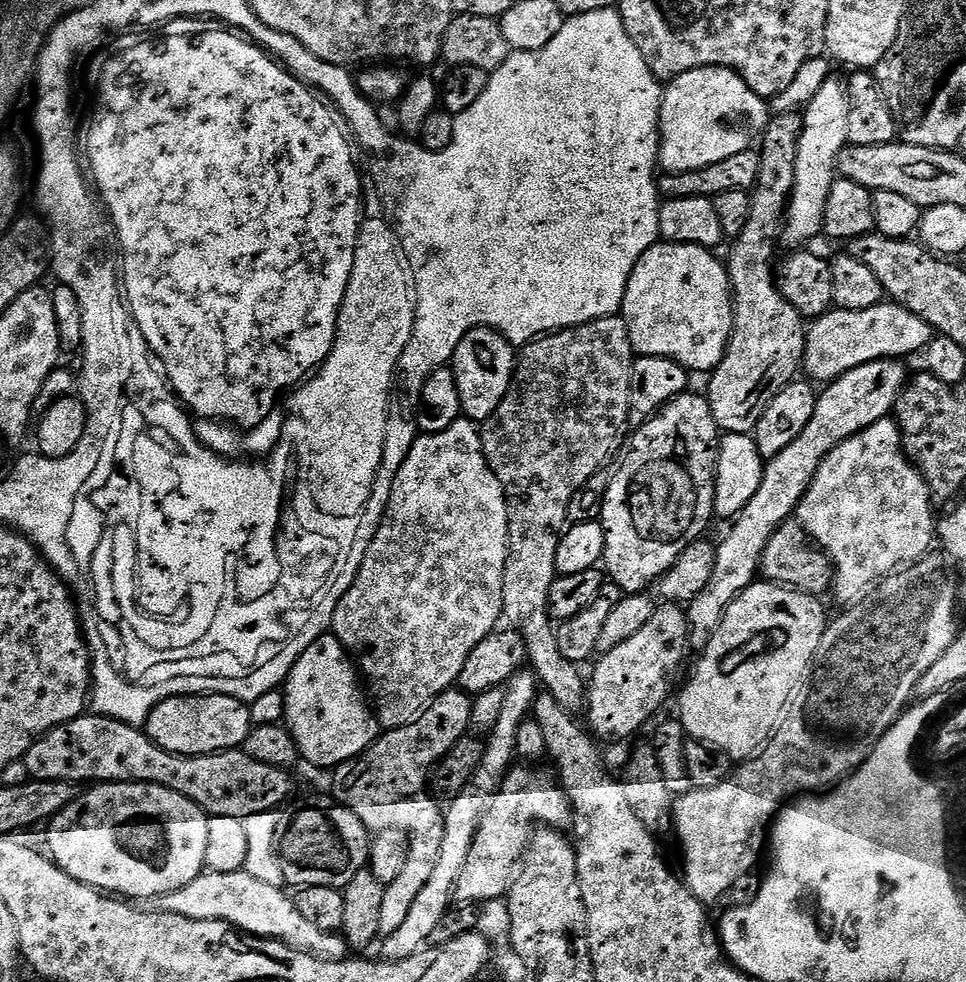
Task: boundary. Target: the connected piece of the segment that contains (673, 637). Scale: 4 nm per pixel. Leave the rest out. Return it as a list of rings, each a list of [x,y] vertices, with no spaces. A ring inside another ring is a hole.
[[[661,603],[654,610],[654,618],[650,618],[650,622],[646,622],[646,626],[642,626],[634,638],[622,642],[622,646],[614,646],[614,650],[603,653],[595,661],[596,669],[592,676],[590,672],[590,683],[586,688],[587,727],[601,741],[630,739],[663,706],[664,699],[672,688],[672,675],[679,670],[687,652],[690,652],[687,611],[679,604]]]

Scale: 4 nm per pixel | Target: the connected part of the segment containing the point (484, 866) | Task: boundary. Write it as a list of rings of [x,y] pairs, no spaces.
[[[536,766],[513,767],[500,789],[492,795],[488,808],[482,814],[470,854],[466,854],[466,864],[462,874],[458,874],[457,901],[480,906],[487,900],[507,897],[512,887],[514,873],[523,861],[528,841],[537,826],[547,826],[564,830],[573,823],[574,813],[568,802],[568,795],[551,775],[539,772]]]

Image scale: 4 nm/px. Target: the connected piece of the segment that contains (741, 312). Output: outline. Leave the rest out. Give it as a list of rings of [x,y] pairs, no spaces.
[[[799,111],[782,112],[771,117],[768,127],[762,132],[764,141],[758,144],[760,153],[760,166],[758,170],[758,182],[755,188],[752,189],[750,195],[752,205],[750,206],[750,222],[746,222],[746,230],[742,230],[742,234],[735,237],[732,249],[726,255],[726,267],[728,270],[728,280],[732,284],[732,303],[734,311],[732,313],[732,337],[728,343],[726,354],[722,358],[722,362],[717,368],[713,368],[710,373],[712,381],[708,384],[706,395],[708,404],[712,407],[712,413],[716,419],[716,424],[720,427],[721,433],[724,434],[742,434],[747,436],[755,433],[758,422],[762,418],[762,414],[766,410],[766,406],[770,406],[770,402],[774,402],[774,398],[778,398],[778,394],[793,380],[797,379],[798,373],[801,371],[804,362],[804,341],[806,339],[806,321],[803,316],[798,314],[798,310],[794,310],[794,306],[790,302],[786,302],[786,298],[780,292],[780,287],[776,285],[776,272],[774,264],[772,268],[771,260],[776,256],[776,243],[781,243],[784,234],[784,217],[788,215],[788,200],[792,197],[794,190],[794,178],[796,177],[796,159],[798,158],[798,142],[802,134],[802,126],[804,125],[803,115]]]

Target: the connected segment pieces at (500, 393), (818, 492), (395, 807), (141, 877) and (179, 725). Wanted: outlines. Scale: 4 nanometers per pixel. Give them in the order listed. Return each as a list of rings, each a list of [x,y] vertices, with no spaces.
[[[475,328],[462,338],[462,342],[458,342],[450,367],[458,382],[460,410],[467,419],[483,422],[492,417],[494,410],[498,410],[512,385],[517,359],[518,352],[514,345],[493,328]]]
[[[889,418],[874,422],[874,426],[846,438],[846,442],[842,442],[834,450],[830,450],[830,454],[822,462],[822,466],[818,466],[818,474],[814,474],[802,502],[796,507],[794,516],[807,530],[808,535],[812,537],[812,543],[831,558],[834,569],[834,593],[836,592],[837,602],[840,603],[840,606],[851,606],[862,600],[867,600],[876,585],[891,576],[893,572],[903,569],[909,564],[914,564],[917,560],[929,555],[931,548],[928,547],[931,546],[932,540],[934,544],[934,533],[938,528],[937,517],[932,517],[932,508],[934,509],[932,491],[928,489],[923,474],[908,461],[908,455],[904,453],[904,439],[900,433],[900,427],[897,426],[895,419]]]
[[[459,687],[449,688],[437,696],[416,720],[377,735],[376,741],[361,756],[345,764],[337,764],[331,773],[331,791],[335,799],[354,810],[354,814],[358,814],[360,821],[369,830],[373,833],[398,830],[408,837],[407,858],[402,871],[394,882],[386,885],[382,894],[382,914],[378,921],[381,937],[394,934],[394,930],[400,929],[412,903],[434,874],[438,853],[442,850],[444,814],[441,805],[435,804],[437,801],[426,789],[436,763],[469,731],[472,701],[473,697]]]
[[[97,784],[81,791],[76,800],[70,802],[70,806],[66,806],[57,816],[52,817],[47,825],[47,828],[49,827],[49,849],[47,848],[47,851],[50,853],[51,859],[56,861],[58,867],[66,874],[70,874],[70,878],[88,884],[91,888],[99,888],[101,893],[115,894],[117,897],[131,898],[133,901],[139,902],[142,898],[161,896],[170,894],[174,890],[181,890],[188,882],[192,882],[194,878],[198,878],[205,871],[208,819],[209,817],[197,804],[190,802],[182,794],[178,794],[174,790],[166,790],[157,784]]]
[[[205,694],[202,696],[175,696],[164,700],[148,716],[148,737],[162,746],[162,750],[183,756],[205,756],[211,752],[231,752],[239,749],[254,725],[249,705],[232,696]]]

